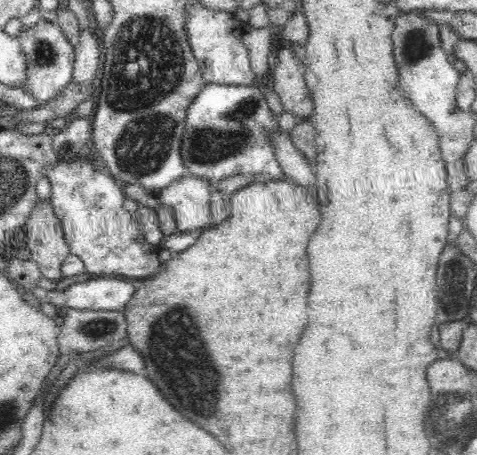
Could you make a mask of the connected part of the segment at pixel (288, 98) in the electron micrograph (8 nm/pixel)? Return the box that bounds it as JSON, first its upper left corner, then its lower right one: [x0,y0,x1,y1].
[273,47,314,117]

